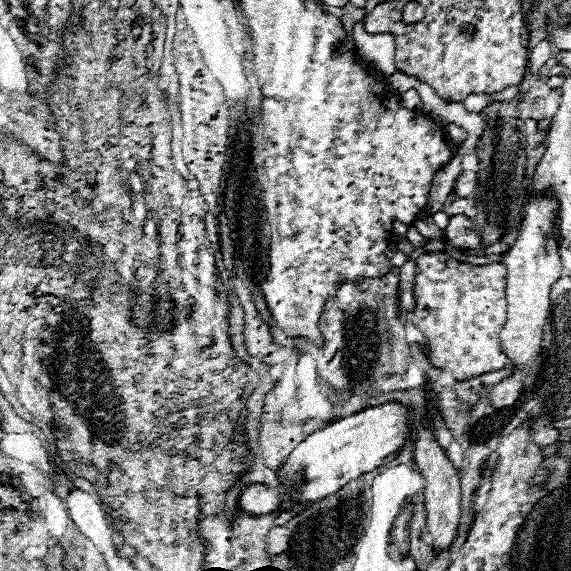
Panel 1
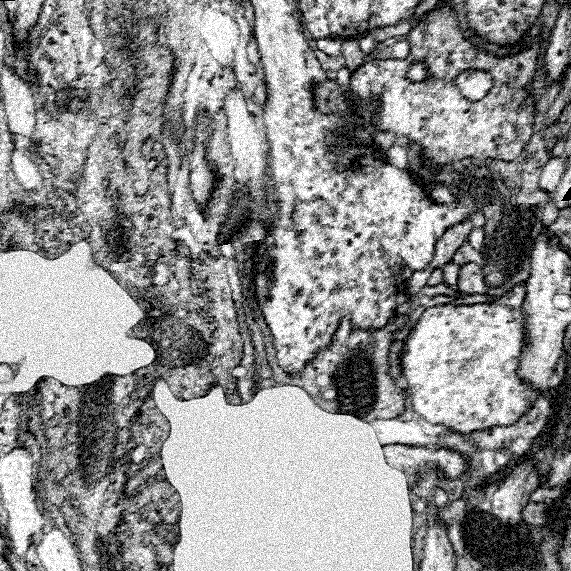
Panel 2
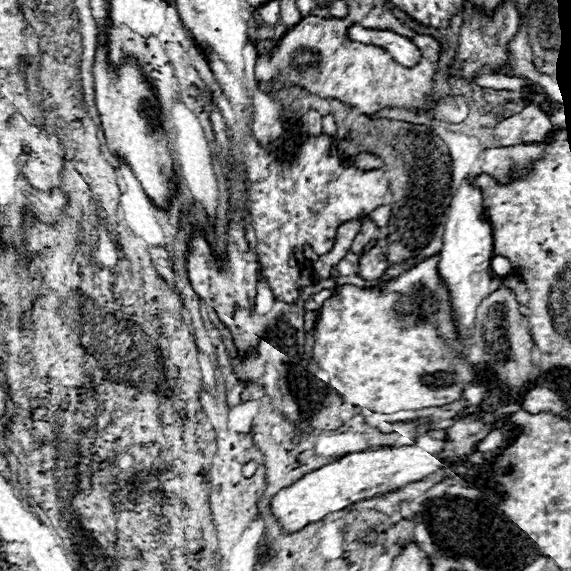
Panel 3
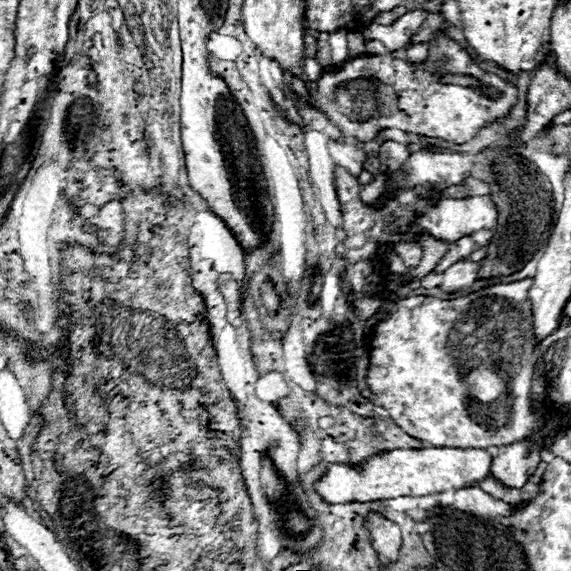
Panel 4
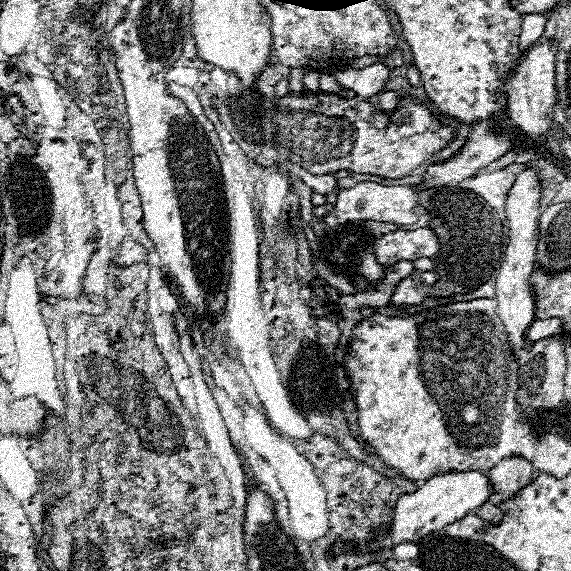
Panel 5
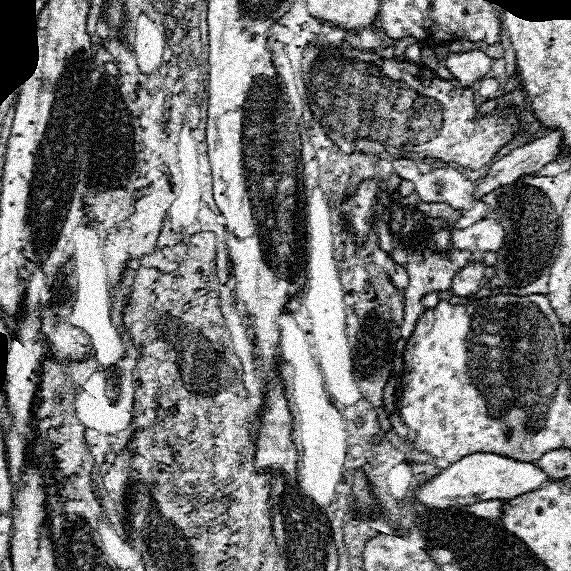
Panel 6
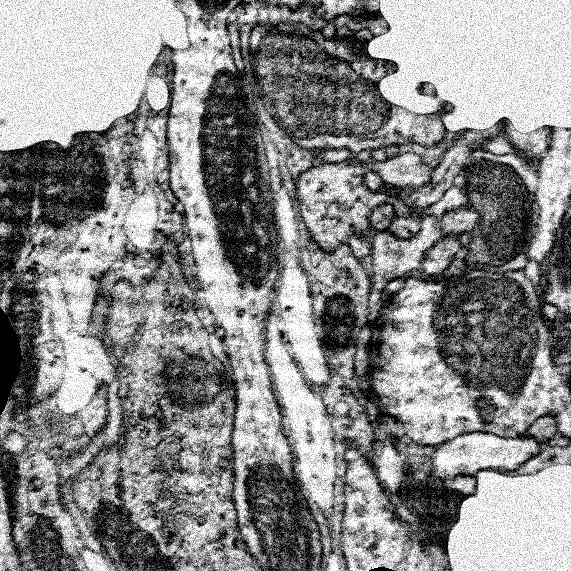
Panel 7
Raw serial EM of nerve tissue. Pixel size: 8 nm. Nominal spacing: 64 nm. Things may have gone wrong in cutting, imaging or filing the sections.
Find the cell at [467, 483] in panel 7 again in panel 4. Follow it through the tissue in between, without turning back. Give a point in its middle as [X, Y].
[476, 500]

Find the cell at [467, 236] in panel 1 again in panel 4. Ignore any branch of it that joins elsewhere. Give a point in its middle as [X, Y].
[462, 275]

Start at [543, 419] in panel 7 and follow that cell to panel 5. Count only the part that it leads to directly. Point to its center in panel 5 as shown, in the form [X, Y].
[509, 476]

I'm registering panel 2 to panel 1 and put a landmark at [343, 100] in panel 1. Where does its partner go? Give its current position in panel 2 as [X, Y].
[334, 147]

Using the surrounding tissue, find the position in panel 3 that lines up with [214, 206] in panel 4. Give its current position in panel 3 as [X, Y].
[131, 182]

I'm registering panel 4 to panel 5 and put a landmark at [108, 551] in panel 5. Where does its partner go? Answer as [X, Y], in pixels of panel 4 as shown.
[108, 497]

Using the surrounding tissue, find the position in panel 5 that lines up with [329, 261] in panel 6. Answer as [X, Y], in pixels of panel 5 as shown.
[254, 284]

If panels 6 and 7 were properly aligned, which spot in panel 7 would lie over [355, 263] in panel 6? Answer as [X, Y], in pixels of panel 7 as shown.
[323, 253]

